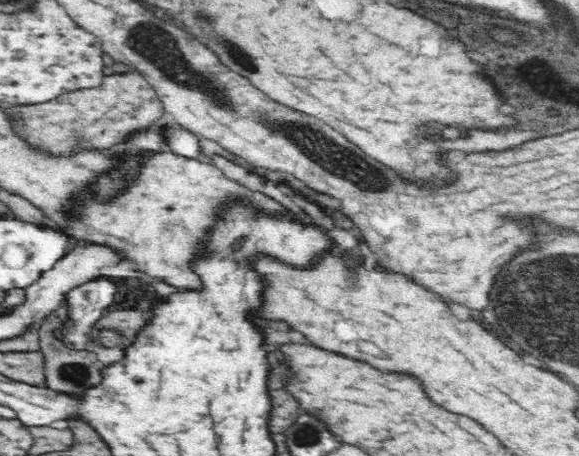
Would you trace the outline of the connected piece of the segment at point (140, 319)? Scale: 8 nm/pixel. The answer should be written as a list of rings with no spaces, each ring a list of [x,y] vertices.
[[[112,311],[105,312],[99,321],[95,322],[94,328],[99,331],[105,329],[107,331],[116,331],[125,337],[125,347],[129,343],[135,343],[135,335],[137,331],[147,325],[149,317],[147,313],[139,313],[139,311]]]

